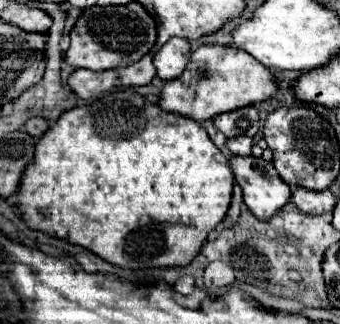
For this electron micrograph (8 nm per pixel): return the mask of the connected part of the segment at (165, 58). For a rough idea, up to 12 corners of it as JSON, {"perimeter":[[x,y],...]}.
{"perimeter":[[169,39],[155,55],[157,77],[177,79],[187,67],[191,45]]}

